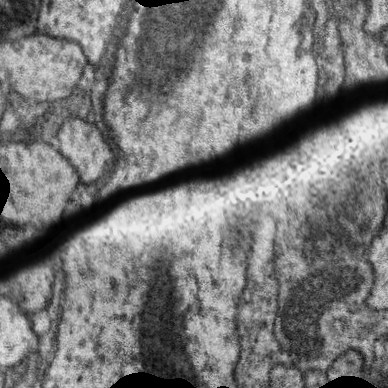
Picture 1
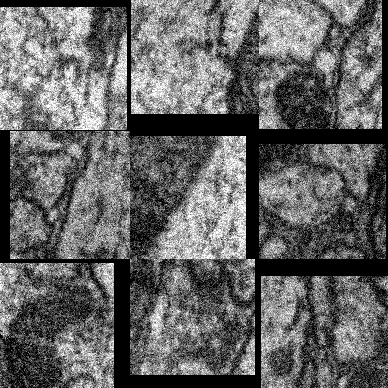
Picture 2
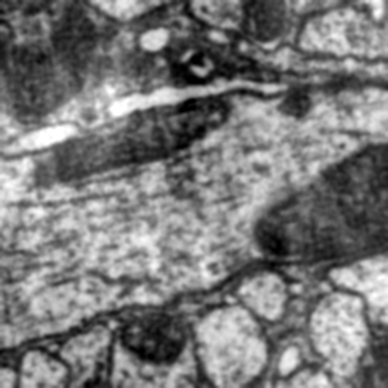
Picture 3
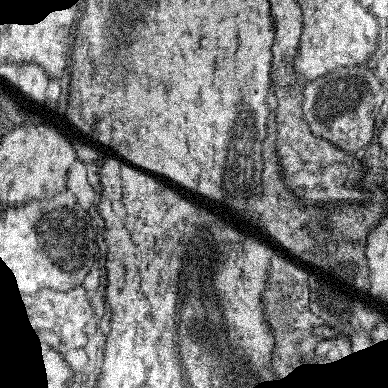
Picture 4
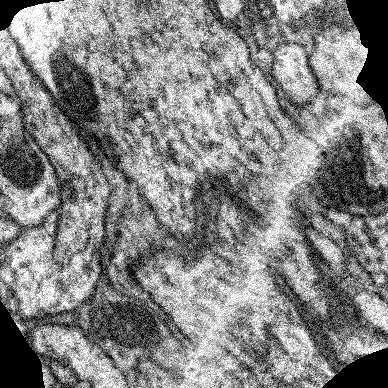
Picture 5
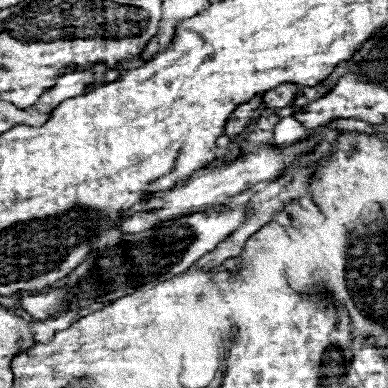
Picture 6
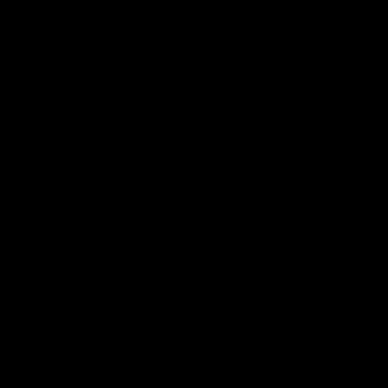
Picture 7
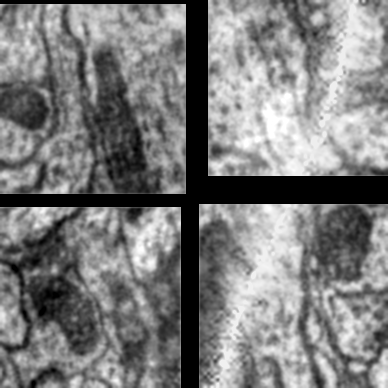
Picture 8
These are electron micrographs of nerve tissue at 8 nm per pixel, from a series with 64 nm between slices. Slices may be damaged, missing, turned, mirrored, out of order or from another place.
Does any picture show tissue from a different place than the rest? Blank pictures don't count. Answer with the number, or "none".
6

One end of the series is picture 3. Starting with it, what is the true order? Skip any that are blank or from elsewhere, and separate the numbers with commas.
3, 2, 1, 4, 8, 5

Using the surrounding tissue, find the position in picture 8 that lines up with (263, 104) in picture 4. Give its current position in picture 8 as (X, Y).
(87, 93)

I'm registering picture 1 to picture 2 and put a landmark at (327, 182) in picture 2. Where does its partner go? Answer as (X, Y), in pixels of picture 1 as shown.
(69, 57)

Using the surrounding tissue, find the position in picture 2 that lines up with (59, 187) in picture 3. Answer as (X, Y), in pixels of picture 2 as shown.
(74, 76)

